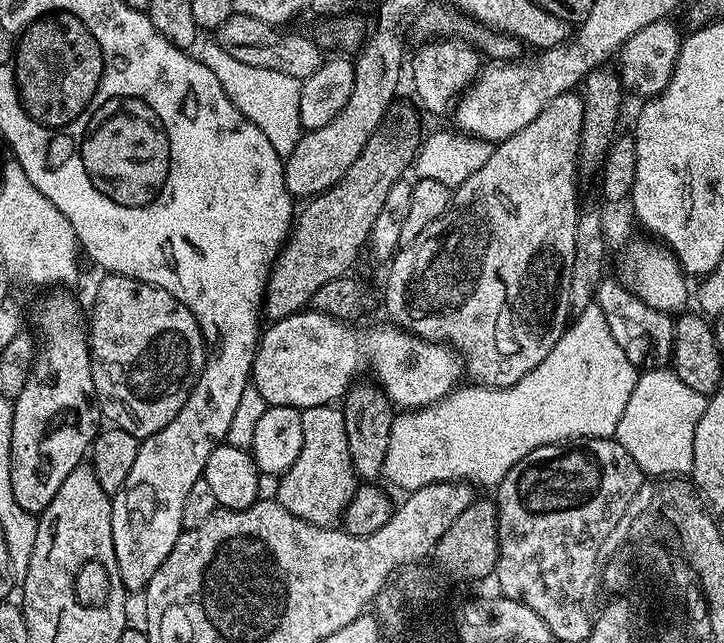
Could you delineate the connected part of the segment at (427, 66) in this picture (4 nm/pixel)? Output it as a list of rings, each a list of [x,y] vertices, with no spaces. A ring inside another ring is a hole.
[[[433,38],[419,45],[416,57],[411,57],[412,84],[420,104],[432,116],[444,116],[453,111],[457,100],[468,91],[482,71],[482,56],[463,38]]]

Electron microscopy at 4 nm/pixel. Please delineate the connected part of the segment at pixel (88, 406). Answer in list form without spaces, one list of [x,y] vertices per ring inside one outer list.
[[[52,290],[40,300],[40,305],[36,308],[36,328],[40,331],[38,335],[38,355],[32,362],[32,370],[29,372],[22,394],[18,394],[12,406],[12,449],[10,450],[10,482],[14,486],[14,498],[18,498],[18,506],[22,506],[22,510],[33,514],[39,514],[44,511],[46,506],[50,506],[50,498],[54,498],[54,494],[58,494],[58,486],[62,486],[62,482],[66,482],[66,474],[70,474],[70,470],[74,470],[85,459],[86,453],[89,451],[90,445],[96,439],[98,431],[98,409],[96,407],[96,391],[94,390],[94,382],[92,381],[92,357],[88,346],[88,337],[86,335],[85,325],[80,325],[80,304],[72,296],[67,296],[67,291]]]

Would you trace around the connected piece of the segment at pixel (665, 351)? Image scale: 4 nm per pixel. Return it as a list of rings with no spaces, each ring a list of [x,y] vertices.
[[[612,274],[605,275],[603,282],[598,286],[594,303],[600,307],[602,314],[606,314],[610,334],[614,334],[618,346],[622,346],[622,351],[625,352],[626,358],[630,358],[632,364],[664,366],[671,361],[674,320],[669,313],[659,312],[654,306],[638,298],[623,280]]]

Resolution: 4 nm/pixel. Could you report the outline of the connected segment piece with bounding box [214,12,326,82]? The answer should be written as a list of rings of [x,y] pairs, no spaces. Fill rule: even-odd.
[[[237,12],[230,18],[226,18],[226,22],[221,28],[215,29],[214,40],[215,43],[222,46],[222,50],[226,50],[226,54],[238,58],[238,62],[246,62],[246,66],[262,66],[266,70],[278,70],[278,74],[290,74],[290,78],[302,82],[306,78],[310,78],[310,74],[314,74],[314,70],[318,70],[324,63],[325,53],[313,37],[311,40],[310,37],[303,36],[300,32],[284,31],[288,30],[281,30],[275,24],[260,22],[258,18],[250,18],[242,12]]]

